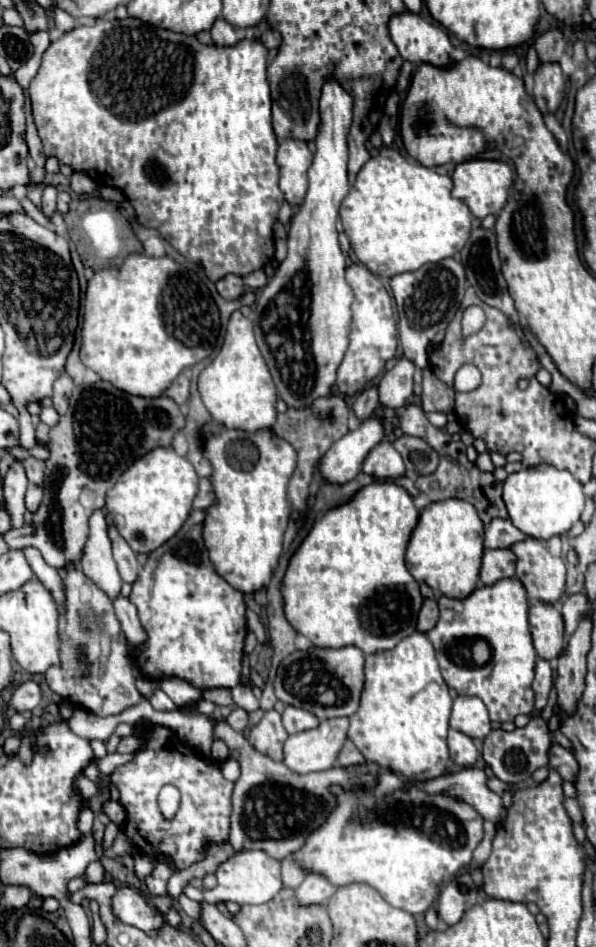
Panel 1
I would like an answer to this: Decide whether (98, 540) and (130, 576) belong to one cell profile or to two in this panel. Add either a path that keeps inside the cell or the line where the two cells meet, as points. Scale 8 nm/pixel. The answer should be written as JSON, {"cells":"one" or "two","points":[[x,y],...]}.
{"cells":"two","points":[[108,525],[108,535],[112,544],[113,558],[115,559],[119,574],[121,575],[121,580],[124,583]]}

